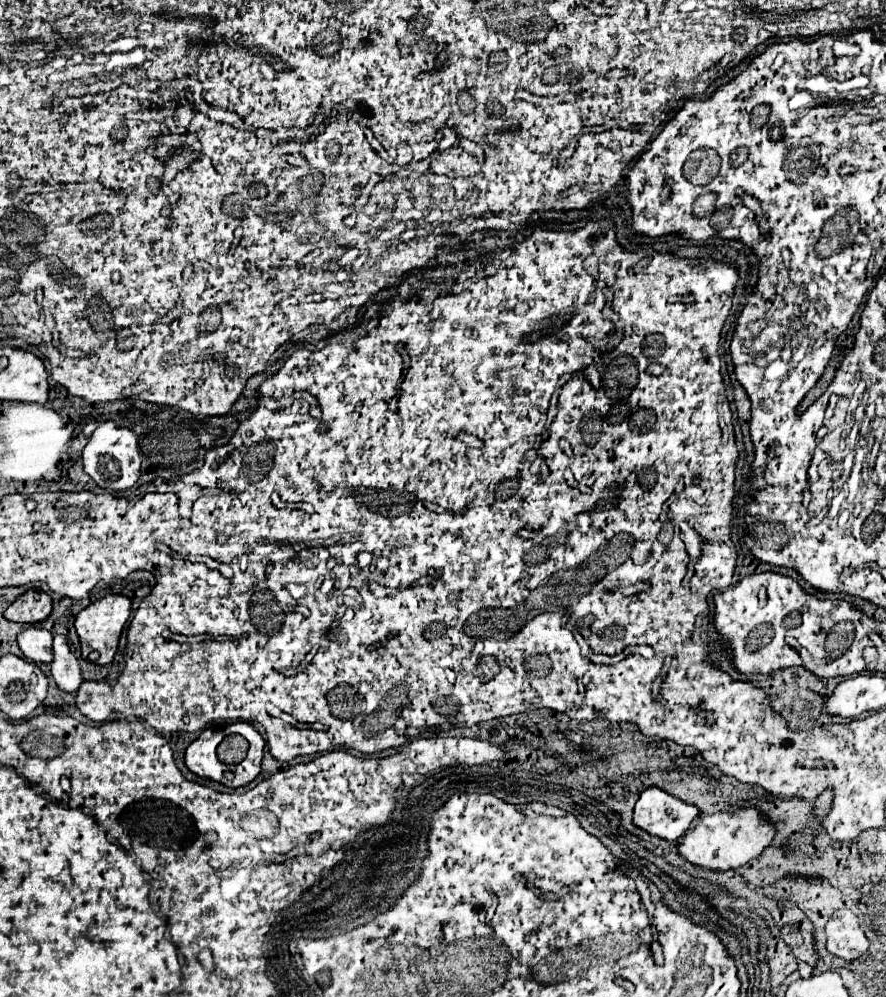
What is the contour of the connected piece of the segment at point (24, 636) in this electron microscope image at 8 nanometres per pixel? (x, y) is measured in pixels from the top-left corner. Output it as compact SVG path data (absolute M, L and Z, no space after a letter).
M29 625L25 631L17 635L19 649L29 661L35 663L51 663L53 651L51 651L51 631L39 627L39 625Z

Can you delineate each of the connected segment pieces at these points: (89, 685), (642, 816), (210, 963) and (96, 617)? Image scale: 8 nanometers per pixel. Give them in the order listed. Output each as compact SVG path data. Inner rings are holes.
M83 681L75 693L77 709L91 721L103 723L113 713L111 687L105 681Z
M649 787L635 805L633 823L651 835L675 841L689 829L697 815L699 809L695 805L681 801L663 789Z
M209 947L201 949L199 955L197 955L197 959L199 959L199 963L201 963L211 975L215 975L215 957L213 957L213 951L211 951Z
M107 595L91 605L87 605L75 619L75 629L81 641L81 657L87 659L87 655L91 651L99 651L99 659L95 661L97 665L107 665L113 661L117 645L119 645L119 637L121 631L129 619L131 613L131 599L125 595Z

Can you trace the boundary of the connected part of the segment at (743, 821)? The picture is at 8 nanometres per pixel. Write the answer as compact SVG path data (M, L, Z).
M745 805L735 811L719 811L713 815L703 817L695 829L689 829L681 841L679 853L705 869L739 869L747 865L753 857L757 857L771 841L775 835L775 823L767 819L757 807Z

